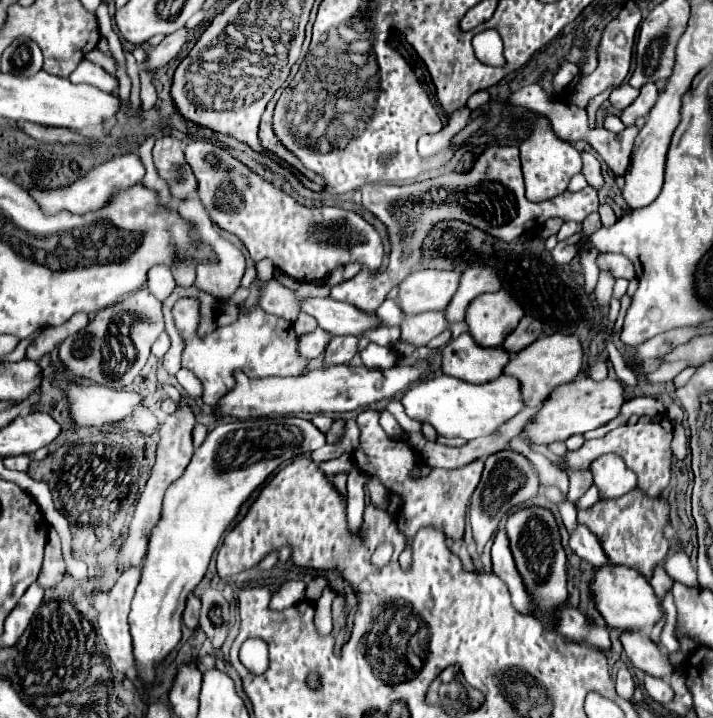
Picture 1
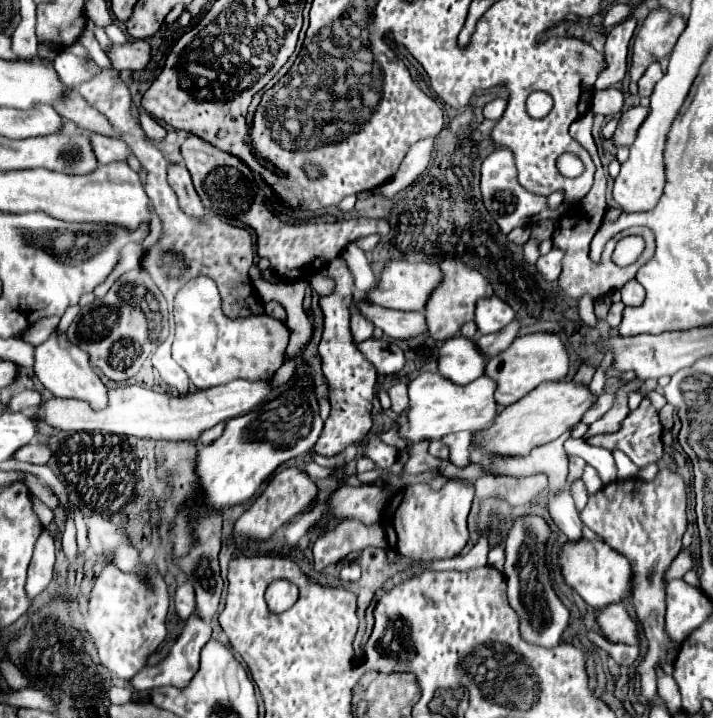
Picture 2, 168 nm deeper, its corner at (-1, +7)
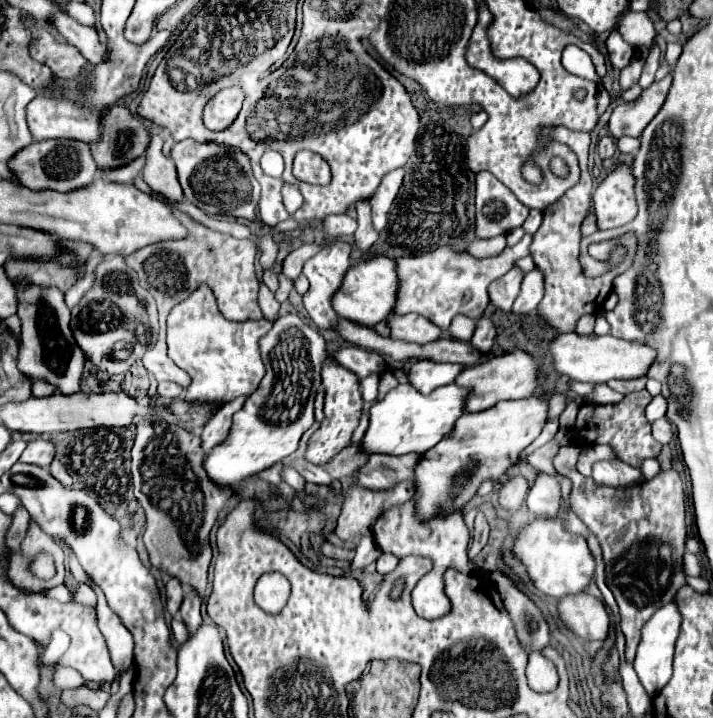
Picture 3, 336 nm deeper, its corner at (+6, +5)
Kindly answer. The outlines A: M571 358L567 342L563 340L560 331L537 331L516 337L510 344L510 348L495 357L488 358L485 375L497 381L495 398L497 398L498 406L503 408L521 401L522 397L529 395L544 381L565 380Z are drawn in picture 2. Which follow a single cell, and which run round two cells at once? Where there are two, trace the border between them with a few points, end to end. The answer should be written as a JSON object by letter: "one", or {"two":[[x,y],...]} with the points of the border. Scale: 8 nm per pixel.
{"A":"one"}

